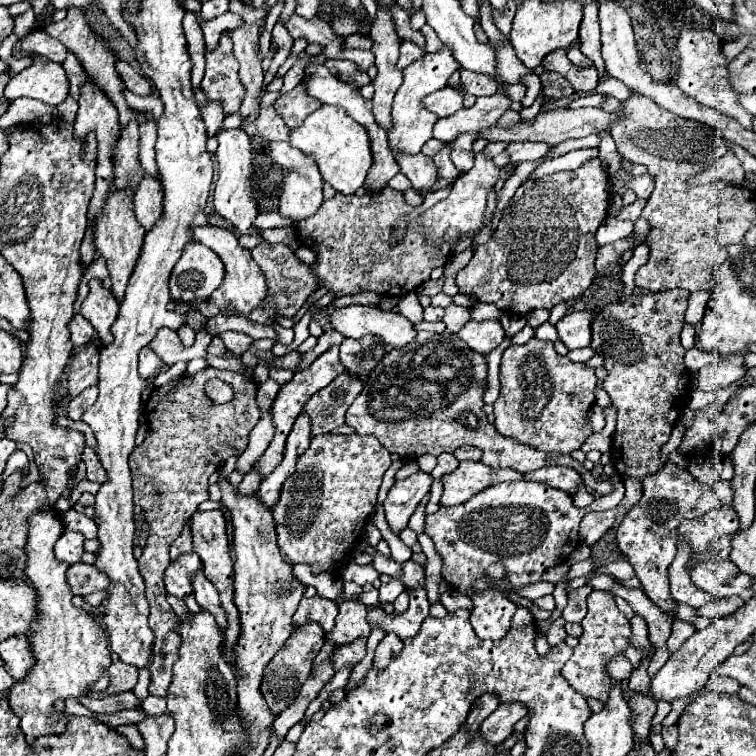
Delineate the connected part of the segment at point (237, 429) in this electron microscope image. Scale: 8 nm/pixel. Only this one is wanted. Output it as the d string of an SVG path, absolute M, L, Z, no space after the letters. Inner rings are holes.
M204 369L194 377L182 375L178 381L170 381L162 387L156 387L146 401L144 415L150 427L144 443L132 451L130 471L132 471L132 489L134 503L144 509L146 521L150 525L148 543L142 557L138 559L140 575L146 581L146 599L150 603L150 629L154 631L154 663L152 663L152 681L148 691L158 697L166 697L168 685L172 683L172 665L180 655L180 633L176 633L178 615L172 611L166 601L164 587L164 569L170 565L168 547L180 535L180 529L188 523L198 505L208 499L208 477L216 471L220 461L224 463L232 455L242 455L248 445L248 435L260 419L256 407L256 389L252 377L244 377L234 371ZM220 377L222 381L234 387L234 399L216 405L204 393L208 379Z

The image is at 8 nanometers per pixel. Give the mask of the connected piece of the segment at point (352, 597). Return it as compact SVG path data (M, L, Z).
M344 583L342 593L340 593L338 599L334 599L334 603L336 605L340 605L342 601L356 601L356 603L360 603L360 599L358 599L360 593L362 593L362 587L360 585L356 585L356 583Z

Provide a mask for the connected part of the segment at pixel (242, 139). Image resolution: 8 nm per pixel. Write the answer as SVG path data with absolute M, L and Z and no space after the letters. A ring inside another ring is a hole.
M226 129L218 131L218 181L214 187L214 209L218 215L228 219L242 235L260 235L262 231L254 227L256 217L260 215L260 205L256 197L256 189L252 185L252 137L242 129Z

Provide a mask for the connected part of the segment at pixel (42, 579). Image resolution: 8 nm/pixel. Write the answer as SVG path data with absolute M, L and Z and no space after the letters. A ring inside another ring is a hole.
M32 513L28 517L30 533L26 543L28 567L26 575L40 593L38 617L32 623L34 635L30 635L32 651L36 653L36 665L24 681L18 681L10 689L10 705L20 717L20 727L26 733L26 741L34 747L34 741L42 735L60 735L68 723L68 713L58 711L54 703L66 701L68 697L80 699L92 691L100 693L108 687L108 665L112 663L108 651L108 635L104 627L88 611L72 605L72 591L66 581L68 565L60 563L52 547L62 535L62 523L56 513Z

